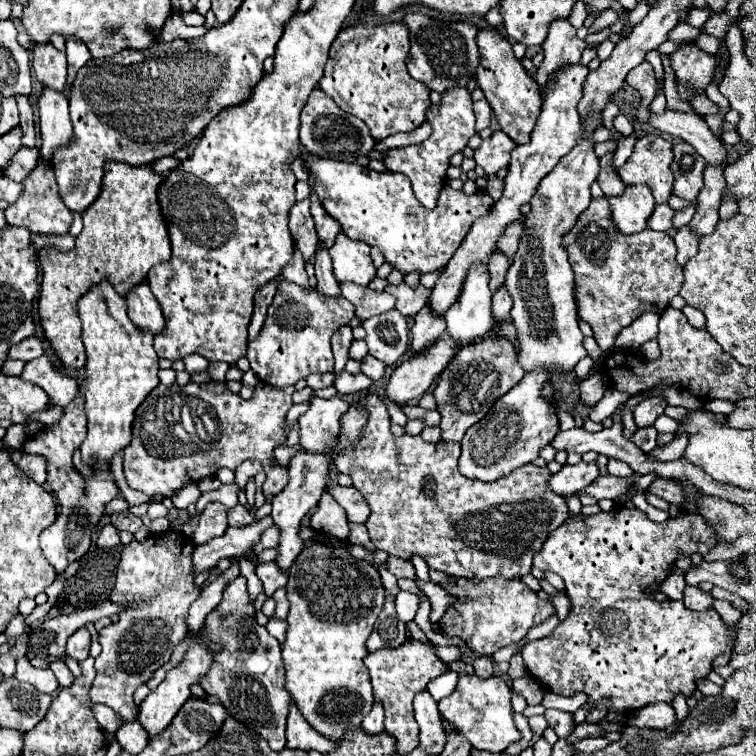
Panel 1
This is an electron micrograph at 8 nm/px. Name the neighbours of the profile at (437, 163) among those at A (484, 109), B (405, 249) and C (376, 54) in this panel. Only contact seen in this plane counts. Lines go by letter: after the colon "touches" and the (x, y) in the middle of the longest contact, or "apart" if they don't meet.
A: touches (474, 116)
B: touches (413, 193)
C: touches (425, 113)

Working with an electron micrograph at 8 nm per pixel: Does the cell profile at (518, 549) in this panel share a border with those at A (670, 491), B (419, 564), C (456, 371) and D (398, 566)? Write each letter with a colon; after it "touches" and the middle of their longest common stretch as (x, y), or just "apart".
A: apart
B: touches (423, 558)
C: touches (450, 441)
D: touches (398, 557)

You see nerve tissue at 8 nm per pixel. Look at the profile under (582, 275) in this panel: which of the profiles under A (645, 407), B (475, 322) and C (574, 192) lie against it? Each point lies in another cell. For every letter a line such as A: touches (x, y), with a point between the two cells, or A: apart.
A: apart
B: apart
C: touches (565, 247)

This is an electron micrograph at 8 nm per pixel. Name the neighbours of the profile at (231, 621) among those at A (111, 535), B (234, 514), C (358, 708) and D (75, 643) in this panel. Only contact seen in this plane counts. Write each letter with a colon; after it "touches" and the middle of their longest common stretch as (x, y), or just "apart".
A: apart
B: apart
C: touches (285, 674)
D: apart

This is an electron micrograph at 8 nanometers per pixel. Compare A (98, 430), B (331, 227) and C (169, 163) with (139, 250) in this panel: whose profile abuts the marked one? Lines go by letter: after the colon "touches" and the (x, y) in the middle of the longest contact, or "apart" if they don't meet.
A: touches (79, 315)
B: apart
C: touches (156, 170)

